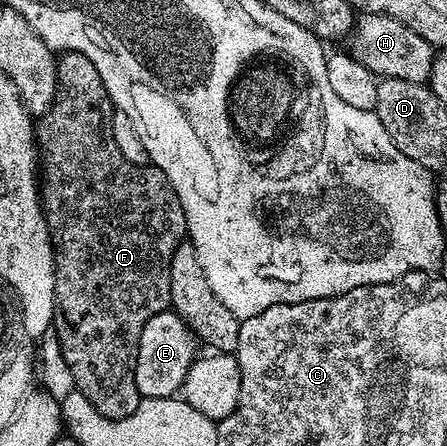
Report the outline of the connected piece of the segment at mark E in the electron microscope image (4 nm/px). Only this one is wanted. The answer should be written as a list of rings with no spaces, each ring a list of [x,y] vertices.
[[[169,308],[150,316],[142,328],[136,349],[136,383],[141,398],[171,398],[181,393],[181,386],[192,363],[198,357],[198,339],[192,329]]]

